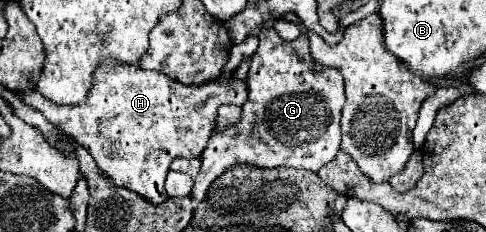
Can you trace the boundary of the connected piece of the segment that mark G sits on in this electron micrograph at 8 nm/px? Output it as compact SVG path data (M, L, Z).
M262 28L258 40L260 46L252 56L252 66L248 72L248 98L242 104L242 116L234 126L228 126L210 136L206 150L200 156L202 160L200 174L196 176L192 188L192 198L196 200L202 200L208 186L238 160L260 168L292 166L292 168L318 172L340 150L340 110L344 106L342 74L338 74L338 70L314 66L314 58L310 58L310 42L306 34L302 34L294 42L284 42L274 28Z

